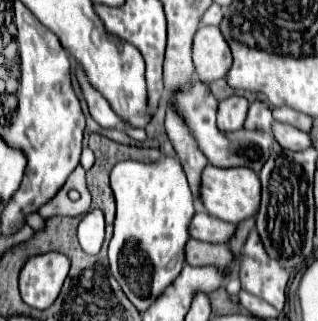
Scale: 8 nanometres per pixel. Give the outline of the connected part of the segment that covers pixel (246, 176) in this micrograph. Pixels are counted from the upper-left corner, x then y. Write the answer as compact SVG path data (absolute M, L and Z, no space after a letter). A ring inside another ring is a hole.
M208 165L202 175L200 199L204 203L204 209L212 217L218 217L228 223L240 223L256 215L256 209L260 205L260 179L256 173L252 173L252 169L242 169L242 167L220 169L220 167Z

